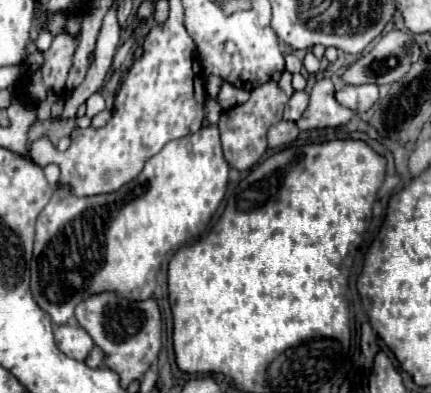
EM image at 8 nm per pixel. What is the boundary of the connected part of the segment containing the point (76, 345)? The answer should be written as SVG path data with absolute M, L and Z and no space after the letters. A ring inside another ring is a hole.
M74 322L54 326L54 338L56 338L58 348L66 356L72 356L74 360L84 360L88 356L88 352L92 350L92 346L94 346L94 342L86 334L86 330L80 328Z

